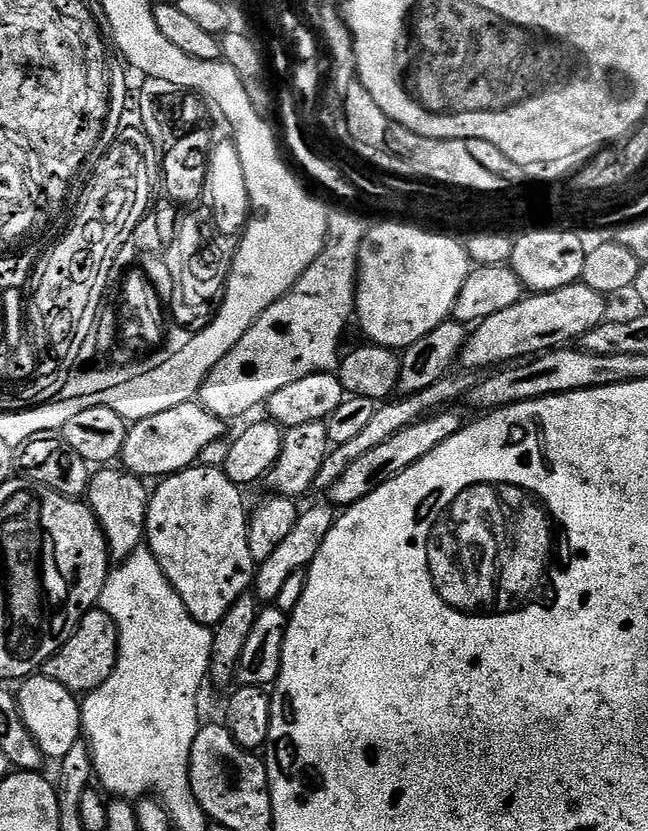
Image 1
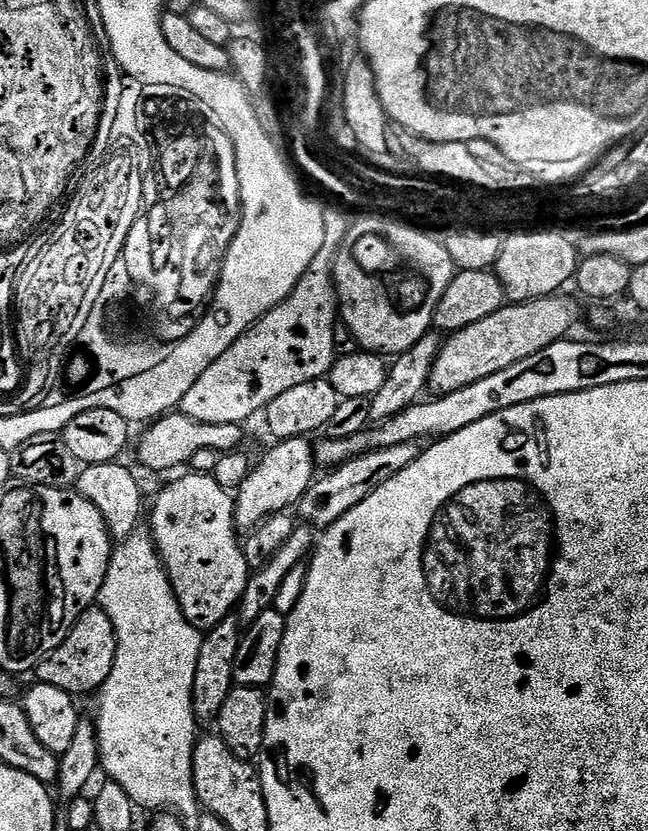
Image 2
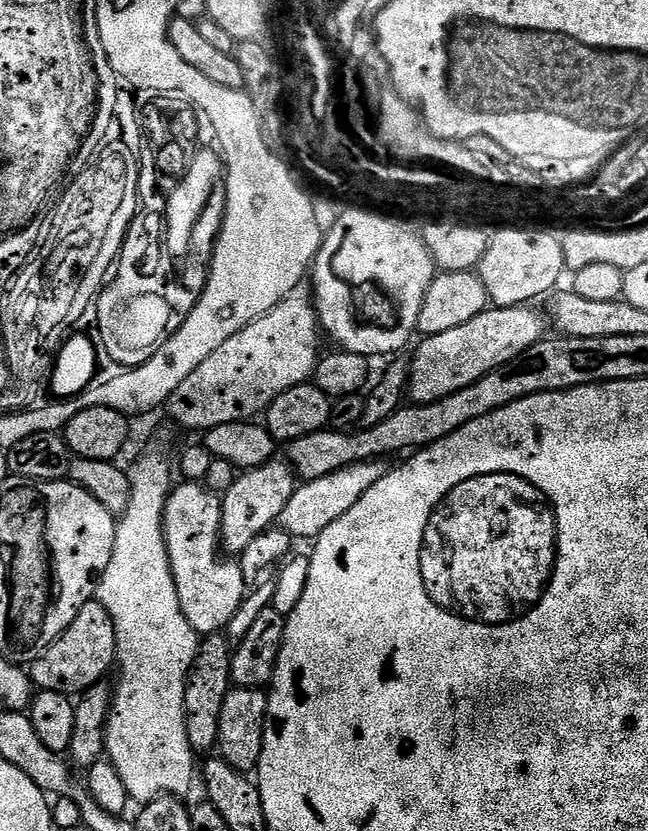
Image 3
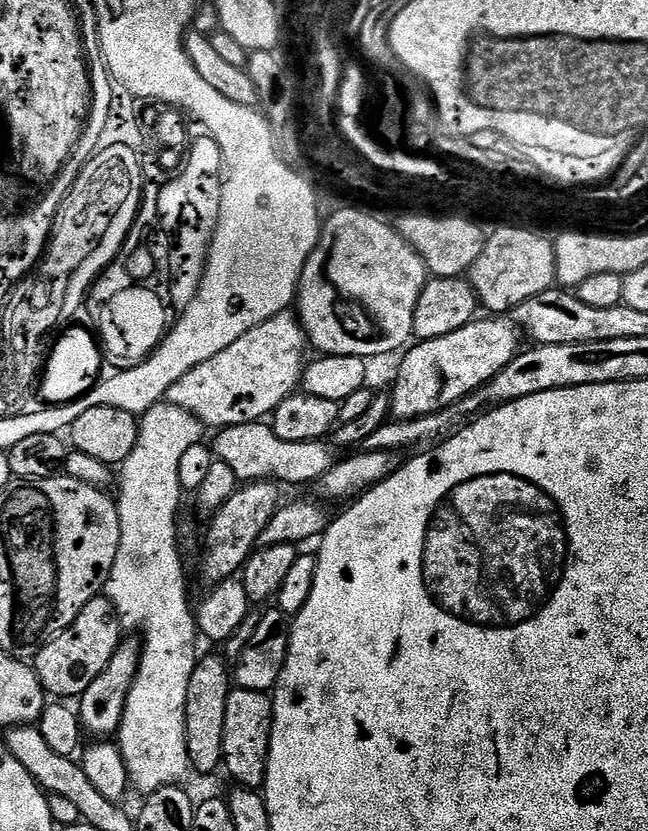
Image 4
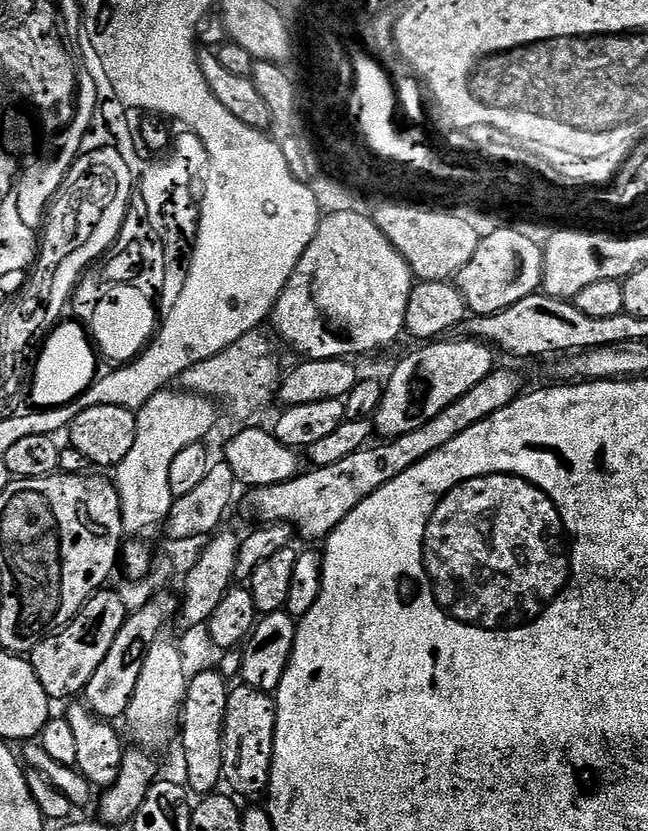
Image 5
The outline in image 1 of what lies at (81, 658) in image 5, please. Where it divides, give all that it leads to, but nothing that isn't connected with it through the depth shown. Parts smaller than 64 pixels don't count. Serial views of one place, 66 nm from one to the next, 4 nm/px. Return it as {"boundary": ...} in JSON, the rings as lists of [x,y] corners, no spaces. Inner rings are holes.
{"boundary":[[[99,606],[91,608],[71,629],[67,640],[61,644],[56,655],[45,662],[43,675],[54,682],[66,686],[66,690],[77,694],[87,694],[102,686],[116,665],[116,627]]]}

